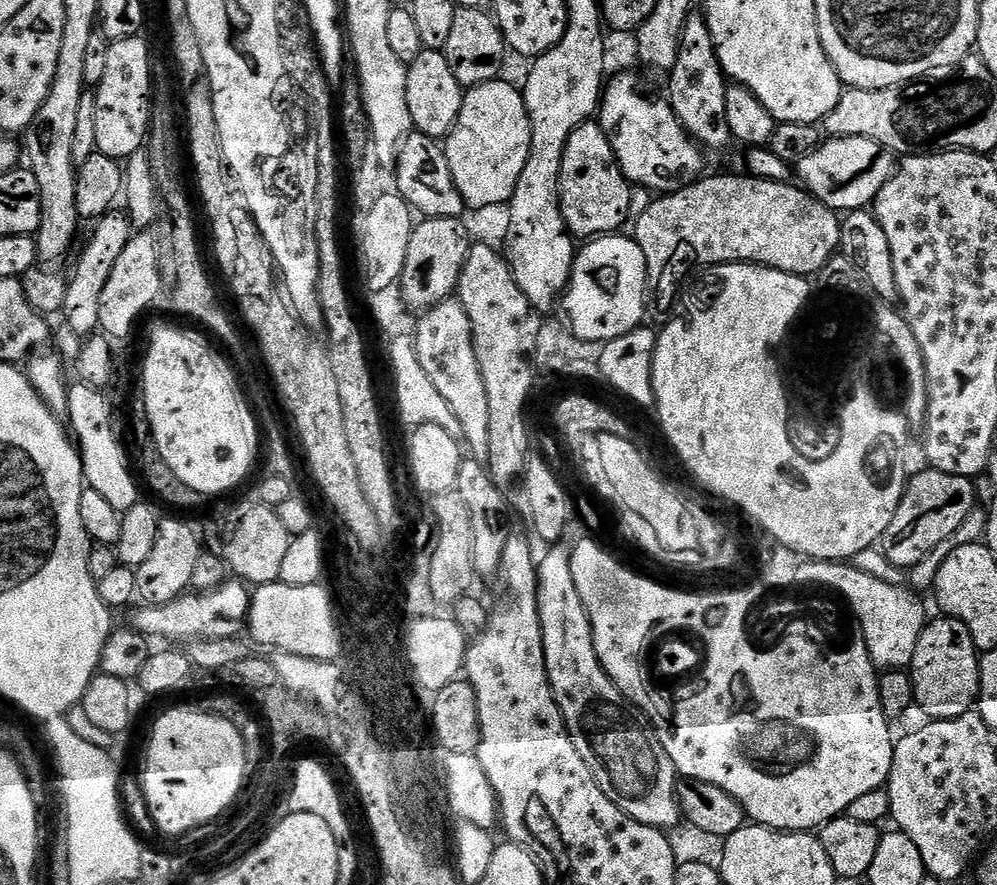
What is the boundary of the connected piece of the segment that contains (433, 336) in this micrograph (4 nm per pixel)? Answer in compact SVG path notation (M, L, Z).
M449 298L436 304L434 307L419 317L414 331L414 343L418 362L422 362L422 370L426 370L426 378L434 382L434 390L450 402L450 408L454 414L458 414L458 420L462 422L462 436L472 447L472 452L480 458L488 455L488 427L490 426L490 402L486 398L486 382L482 382L482 370L478 366L478 358L474 354L474 338L470 330L470 318L466 318L466 310L460 304L459 299Z

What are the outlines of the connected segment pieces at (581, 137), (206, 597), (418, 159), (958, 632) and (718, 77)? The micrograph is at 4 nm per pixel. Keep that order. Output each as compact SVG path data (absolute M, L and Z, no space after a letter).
M589 122L579 124L570 134L570 142L566 142L566 150L562 154L562 170L560 171L560 209L564 225L568 227L573 237L595 238L607 236L621 231L623 224L629 223L628 211L633 185L624 177L620 163L616 161L616 152L610 146L606 134L601 130L599 123Z
M226 582L221 588L215 588L212 592L185 594L169 604L141 607L134 628L148 638L165 636L168 640L182 640L182 642L230 639L239 637L245 631L249 603L250 592L243 583Z
M415 130L409 132L404 143L400 145L400 153L396 156L394 175L396 175L395 191L412 207L413 213L424 218L429 216L460 218L465 215L463 212L466 212L466 205L454 186L446 154L433 137L424 136Z
M939 618L925 623L914 650L910 665L910 675L915 703L925 712L925 717L933 720L953 720L973 711L980 695L981 653L970 638L970 630L962 622L951 618Z
M703 15L688 17L678 46L678 58L667 80L667 103L672 105L678 122L697 144L708 149L724 148L728 143L733 143L729 123L726 122L726 77L720 69L714 42Z

